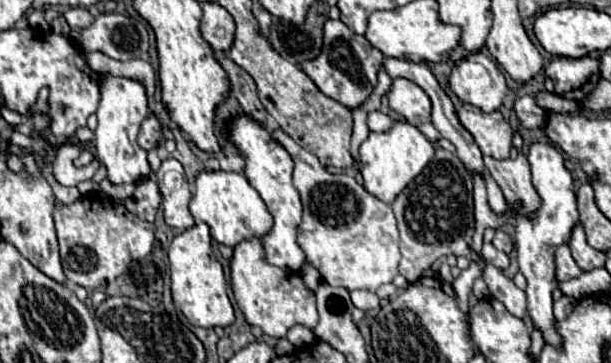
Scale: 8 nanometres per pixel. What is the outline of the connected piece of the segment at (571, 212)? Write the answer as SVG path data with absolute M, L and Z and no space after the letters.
M534 143L528 151L528 161L532 165L532 183L542 199L540 209L534 213L532 219L514 215L516 219L516 251L520 271L524 273L528 287L528 313L532 323L542 331L544 341L550 345L560 345L560 335L554 329L554 315L552 315L552 291L558 285L554 275L554 249L562 243L568 243L572 227L578 223L578 209L576 209L576 195L572 185L572 175L564 167L562 153L550 143Z

